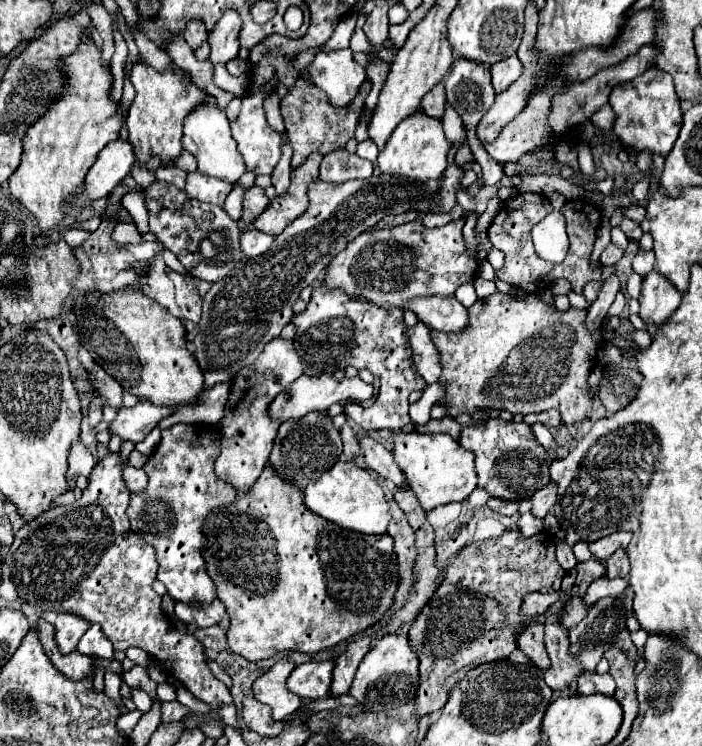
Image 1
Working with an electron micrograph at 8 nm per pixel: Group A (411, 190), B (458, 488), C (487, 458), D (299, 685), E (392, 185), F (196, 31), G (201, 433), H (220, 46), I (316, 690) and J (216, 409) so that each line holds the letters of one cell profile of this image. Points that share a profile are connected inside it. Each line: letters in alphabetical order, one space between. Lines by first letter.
A E
B
C
D I
F
G
H
J

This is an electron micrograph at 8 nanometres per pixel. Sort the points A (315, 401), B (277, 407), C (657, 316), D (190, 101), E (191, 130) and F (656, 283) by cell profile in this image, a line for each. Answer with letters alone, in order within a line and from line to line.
A B
C F
D
E

